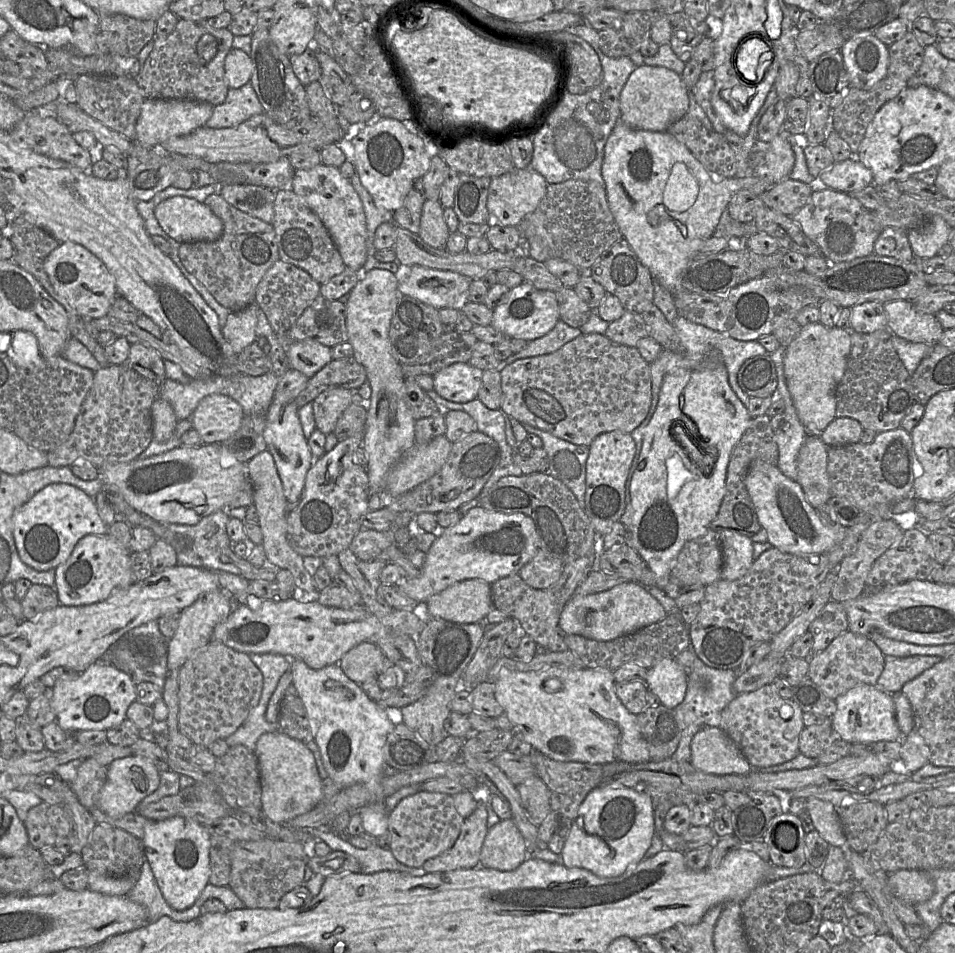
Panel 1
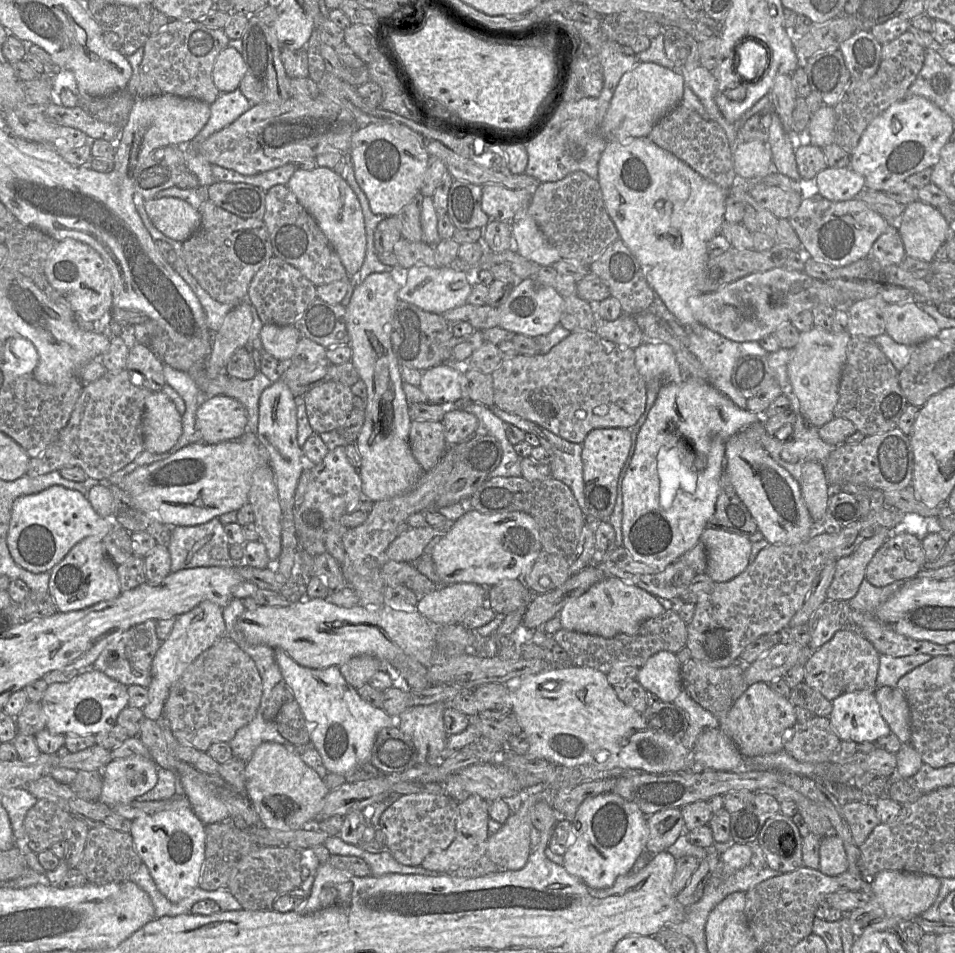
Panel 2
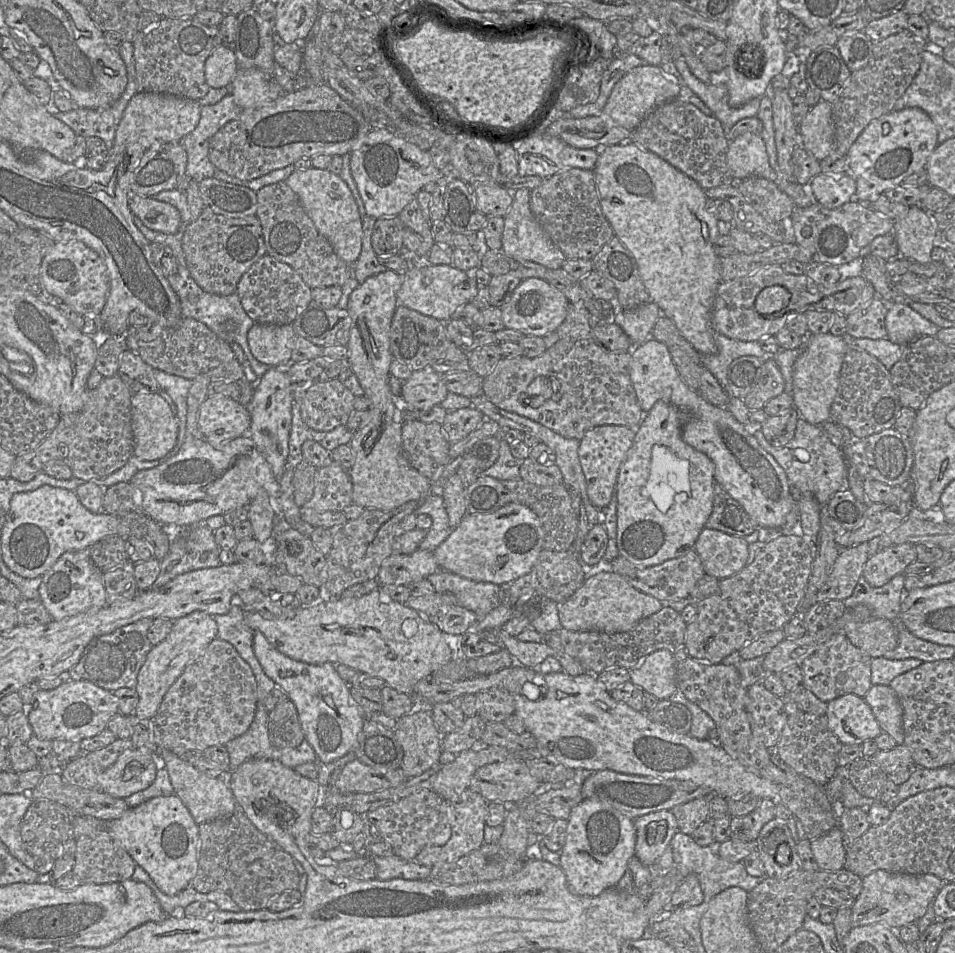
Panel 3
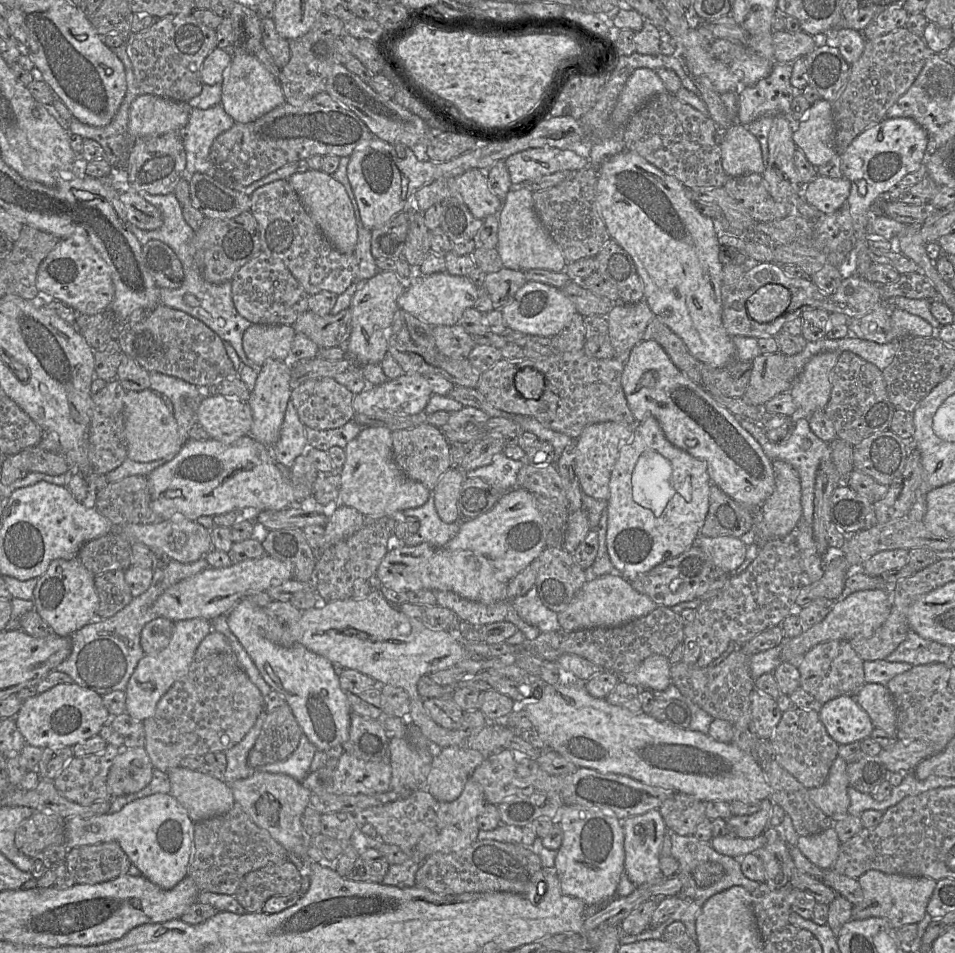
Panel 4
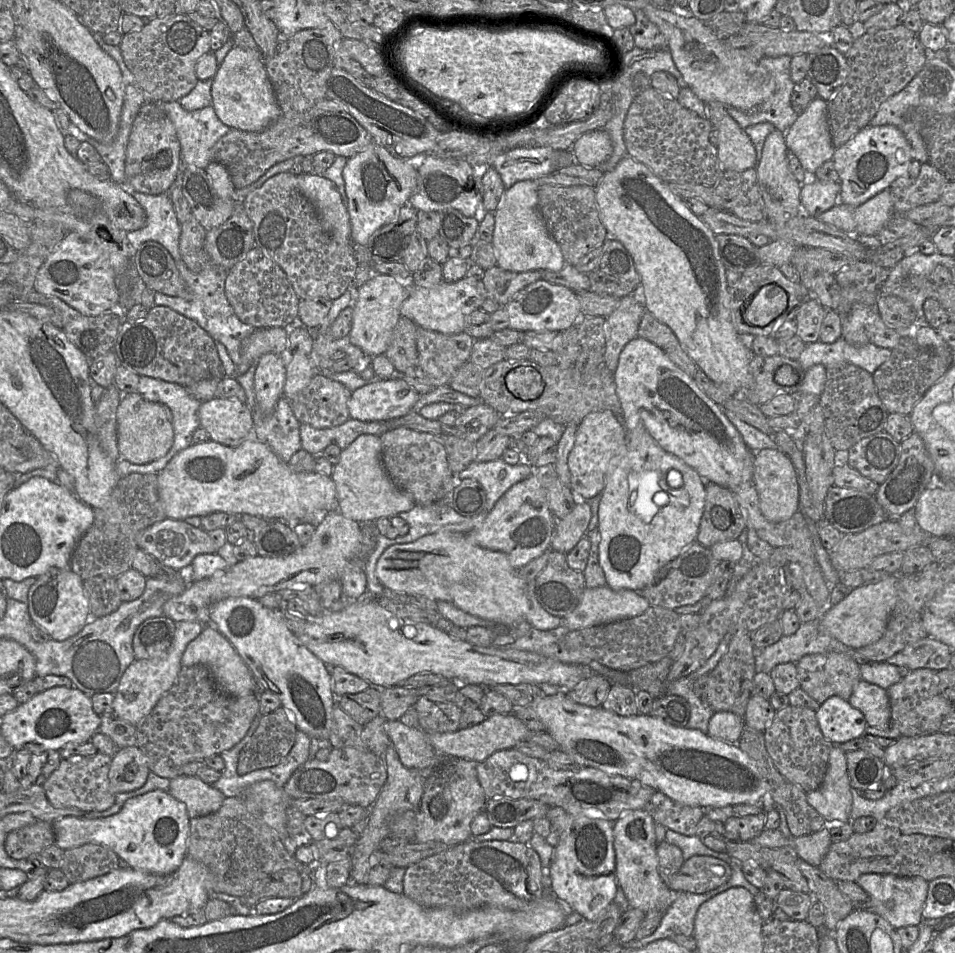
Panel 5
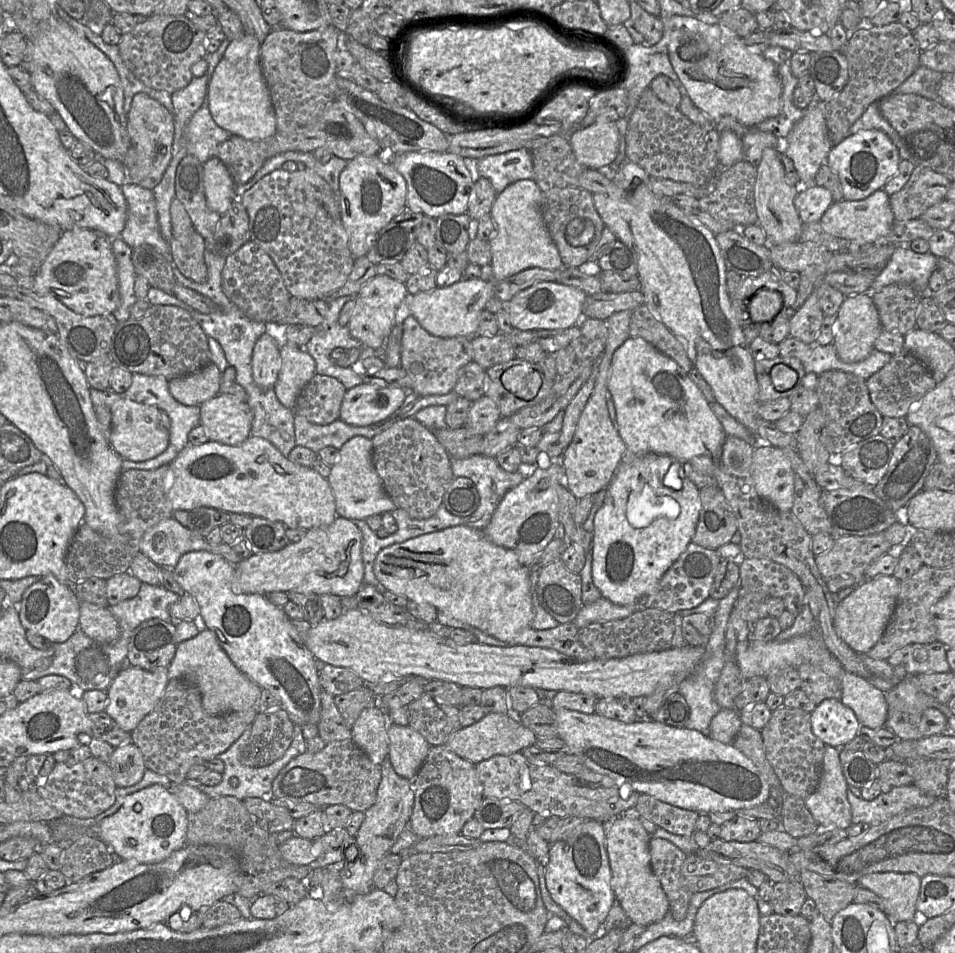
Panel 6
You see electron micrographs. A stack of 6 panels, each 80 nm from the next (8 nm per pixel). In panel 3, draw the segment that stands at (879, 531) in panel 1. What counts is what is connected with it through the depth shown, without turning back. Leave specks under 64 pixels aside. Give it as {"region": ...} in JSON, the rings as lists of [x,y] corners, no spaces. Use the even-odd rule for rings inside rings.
{"region":[[[879,537],[841,549],[816,601],[844,600],[853,594],[867,560],[879,551]]]}

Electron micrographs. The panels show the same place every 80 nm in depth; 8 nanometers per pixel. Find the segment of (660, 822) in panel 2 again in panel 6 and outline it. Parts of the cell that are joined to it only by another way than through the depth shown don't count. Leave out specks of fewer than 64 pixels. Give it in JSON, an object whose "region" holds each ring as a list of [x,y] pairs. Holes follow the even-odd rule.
{"region":[[[635,814],[618,816],[611,822],[603,823],[606,833],[606,847],[611,868],[611,888],[632,924],[648,927],[664,918],[669,911],[668,898],[654,874],[650,863],[649,842],[652,837]]]}

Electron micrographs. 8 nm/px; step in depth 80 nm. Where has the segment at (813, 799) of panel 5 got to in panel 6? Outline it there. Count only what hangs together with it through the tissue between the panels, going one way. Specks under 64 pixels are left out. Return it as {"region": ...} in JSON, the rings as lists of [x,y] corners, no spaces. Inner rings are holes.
{"region":[[[825,745],[823,768],[817,789],[805,804],[821,829],[847,829],[852,824],[851,806],[847,799],[848,784],[843,775],[840,749]]]}

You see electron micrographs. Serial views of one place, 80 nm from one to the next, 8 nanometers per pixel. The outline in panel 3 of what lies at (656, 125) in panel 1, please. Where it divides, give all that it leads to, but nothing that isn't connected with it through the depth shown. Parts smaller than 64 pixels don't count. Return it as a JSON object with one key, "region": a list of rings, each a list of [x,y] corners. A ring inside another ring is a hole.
{"region":[[[639,66],[627,72],[615,84],[606,105],[599,115],[585,118],[558,118],[545,129],[545,132],[552,137],[561,139],[574,148],[595,149],[599,155],[599,151],[602,148],[630,141],[631,134],[641,121],[660,105],[670,100],[677,99],[680,88],[681,86],[677,82],[677,79],[665,73],[659,66]]]}

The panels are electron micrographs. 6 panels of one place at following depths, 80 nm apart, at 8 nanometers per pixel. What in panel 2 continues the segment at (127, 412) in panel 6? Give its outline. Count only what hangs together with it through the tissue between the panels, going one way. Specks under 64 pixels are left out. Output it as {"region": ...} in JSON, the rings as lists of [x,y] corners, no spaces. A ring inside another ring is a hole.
{"region":[[[161,391],[151,392],[145,401],[144,450],[166,453],[178,442],[181,433],[182,417],[174,403]]]}

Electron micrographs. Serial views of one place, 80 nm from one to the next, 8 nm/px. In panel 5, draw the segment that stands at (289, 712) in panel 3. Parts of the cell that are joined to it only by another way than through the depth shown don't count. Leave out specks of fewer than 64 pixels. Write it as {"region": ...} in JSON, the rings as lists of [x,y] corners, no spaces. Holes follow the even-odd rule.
{"region":[[[279,707],[262,715],[251,740],[240,752],[240,775],[278,765],[292,749],[298,728],[288,711]]]}

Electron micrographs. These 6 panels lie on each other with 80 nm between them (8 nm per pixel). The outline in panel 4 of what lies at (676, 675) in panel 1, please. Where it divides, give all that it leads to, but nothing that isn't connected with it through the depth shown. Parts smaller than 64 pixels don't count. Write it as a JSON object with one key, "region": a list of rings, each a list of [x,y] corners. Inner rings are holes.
{"region":[[[651,655],[633,671],[624,676],[626,682],[649,691],[665,690],[671,682],[668,657]]]}

